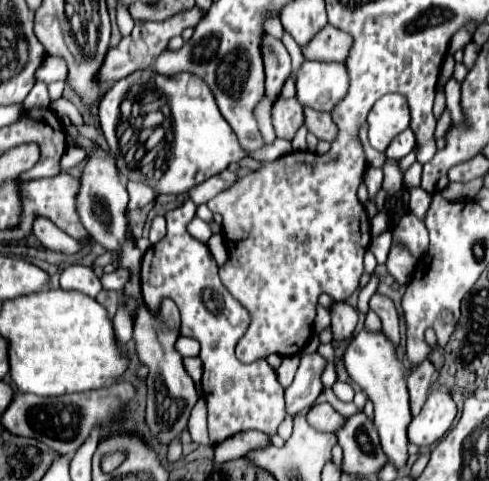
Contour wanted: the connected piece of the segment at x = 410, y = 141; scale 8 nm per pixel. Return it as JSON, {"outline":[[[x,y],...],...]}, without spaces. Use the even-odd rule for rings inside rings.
{"outline":[[[408,128],[408,130],[404,130],[402,134],[398,134],[398,136],[390,142],[390,146],[386,148],[386,156],[388,156],[390,160],[400,160],[400,158],[404,158],[408,152],[412,152],[412,148],[414,148],[414,132]]]}

